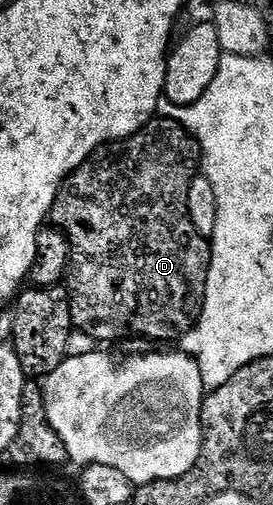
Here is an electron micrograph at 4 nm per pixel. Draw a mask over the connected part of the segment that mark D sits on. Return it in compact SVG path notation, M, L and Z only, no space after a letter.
M155 117L142 130L127 139L106 143L89 155L58 189L58 196L52 205L49 218L59 232L70 242L70 270L68 290L74 330L83 331L99 344L114 343L117 339L174 339L181 340L198 323L202 315L202 302L206 296L206 282L210 268L211 240L196 231L188 209L189 186L200 171L201 151L190 130L172 117Z

